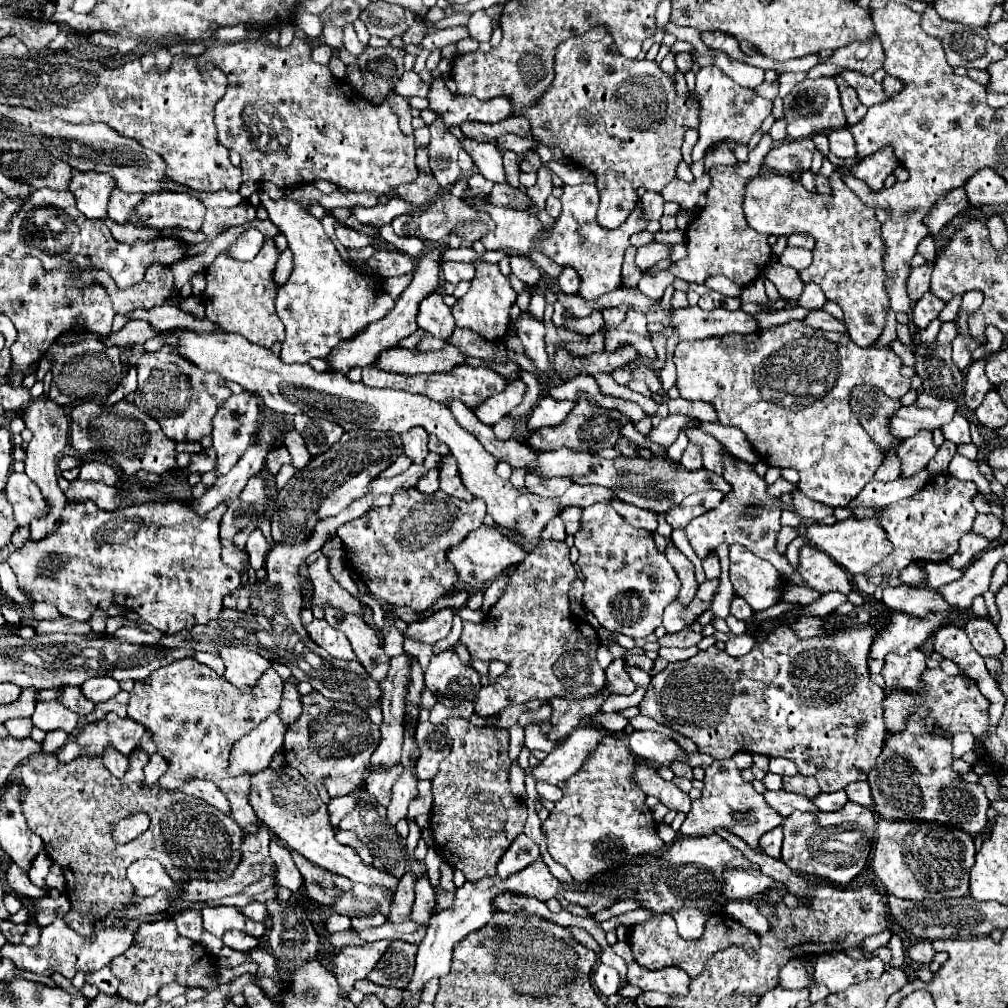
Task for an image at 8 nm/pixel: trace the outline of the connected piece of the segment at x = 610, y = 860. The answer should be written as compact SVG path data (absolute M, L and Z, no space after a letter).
M604 736L586 764L566 782L558 784L564 796L556 802L550 818L542 822L542 832L548 836L550 856L582 884L588 884L614 864L620 866L636 856L654 854L664 848L656 834L652 812L644 804L646 794L630 780L632 770L634 756L624 740Z

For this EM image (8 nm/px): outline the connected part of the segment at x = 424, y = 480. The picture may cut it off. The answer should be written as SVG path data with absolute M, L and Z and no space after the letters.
M430 470L426 472L420 480L418 480L418 486L416 486L422 494L434 494L440 486L438 486L438 472L436 470Z

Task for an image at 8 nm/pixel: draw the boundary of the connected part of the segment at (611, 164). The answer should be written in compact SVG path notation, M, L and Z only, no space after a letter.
M596 24L582 36L572 36L562 42L556 52L556 76L548 92L530 108L522 108L530 120L534 136L550 148L560 148L568 160L590 170L596 176L600 192L598 222L604 228L618 228L634 210L638 196L636 188L662 192L676 178L676 166L682 162L680 146L686 130L698 130L698 98L690 92L688 98L676 94L674 78L664 74L654 60L626 60L614 46L610 32Z

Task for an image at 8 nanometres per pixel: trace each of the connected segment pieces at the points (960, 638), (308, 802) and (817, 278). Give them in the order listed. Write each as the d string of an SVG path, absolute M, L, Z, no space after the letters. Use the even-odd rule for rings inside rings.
M948 624L942 626L934 634L934 650L956 662L960 670L964 670L970 678L978 680L980 692L990 700L990 726L994 728L1002 716L1004 710L1004 696L998 690L998 684L990 676L990 672L984 666L984 658L976 654L976 650L970 646L970 640L966 638L966 632L960 626Z
M280 766L280 768L266 768L254 774L250 778L248 802L264 826L268 826L282 840L286 840L294 850L298 850L312 864L324 870L330 870L334 874L340 874L352 882L360 882L366 886L378 884L390 892L396 890L398 880L392 874L364 864L354 848L344 846L334 838L336 832L328 822L326 804L320 800L316 786L310 784L296 768Z
M834 172L830 176L830 184L832 184L832 196L822 196L822 194L812 194L808 192L800 182L792 182L788 176L780 176L780 174L762 174L762 176L754 176L748 184L746 184L746 194L744 194L744 202L742 202L742 210L746 216L746 222L762 232L762 234L772 234L772 236L790 236L794 232L806 232L810 236L816 238L816 246L814 246L814 260L812 264L800 272L802 282L814 282L822 288L822 292L826 294L828 300L836 302L842 312L844 312L844 324L848 326L848 334L854 342L858 342L860 346L868 346L872 344L884 330L884 312L888 308L888 292L884 286L884 270L882 270L882 256L886 252L886 246L880 238L880 222L874 216L874 208L864 206L864 202L844 184L842 176L838 172ZM870 314L872 316L872 324L866 324L864 316Z

